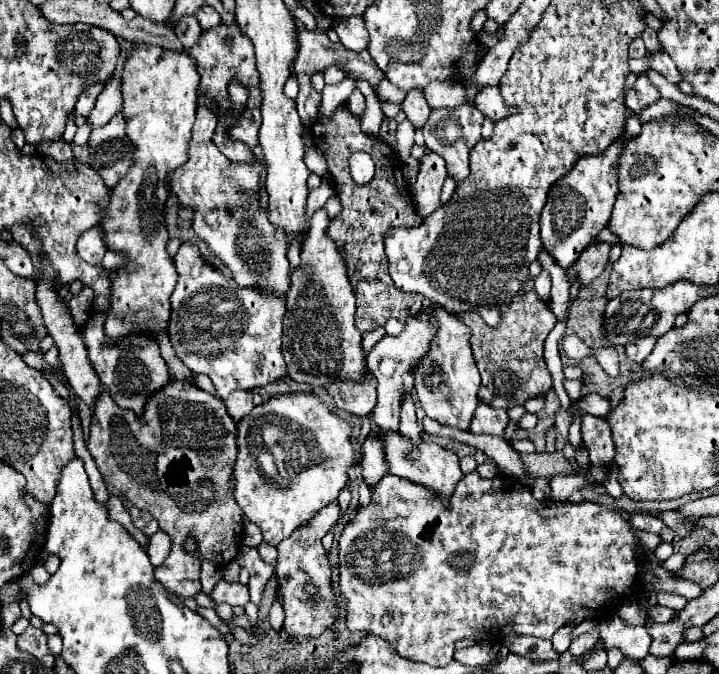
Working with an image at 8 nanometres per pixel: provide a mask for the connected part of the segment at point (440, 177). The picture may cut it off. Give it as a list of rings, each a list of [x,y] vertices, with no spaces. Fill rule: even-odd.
[[[428,151],[422,161],[408,157],[404,161],[404,179],[410,185],[416,181],[412,185],[412,199],[420,217],[428,217],[428,213],[440,207],[440,200],[443,204],[447,203],[456,189],[456,183],[452,181],[452,178],[446,177],[444,159],[440,159],[440,155],[436,155],[434,151]],[[444,179],[446,179],[445,182]],[[442,183],[444,183],[443,188]],[[440,189],[442,189],[441,196]]]

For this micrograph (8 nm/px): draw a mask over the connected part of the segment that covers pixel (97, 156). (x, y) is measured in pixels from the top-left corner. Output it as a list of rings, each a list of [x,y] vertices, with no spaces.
[[[116,113],[112,121],[90,133],[90,165],[100,173],[104,183],[112,189],[134,165],[134,143],[128,139],[126,119]]]

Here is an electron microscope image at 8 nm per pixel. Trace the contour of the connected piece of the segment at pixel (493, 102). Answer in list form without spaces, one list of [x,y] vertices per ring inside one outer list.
[[[482,87],[478,91],[478,95],[474,97],[474,105],[482,111],[482,115],[490,117],[492,121],[498,121],[500,117],[504,117],[508,113],[508,107],[504,105],[498,87],[494,87],[494,89]]]

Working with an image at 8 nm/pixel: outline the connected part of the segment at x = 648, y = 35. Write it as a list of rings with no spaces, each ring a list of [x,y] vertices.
[[[647,28],[643,33],[641,38],[644,41],[645,47],[649,51],[660,51],[662,45],[658,41],[657,33],[650,28]]]

